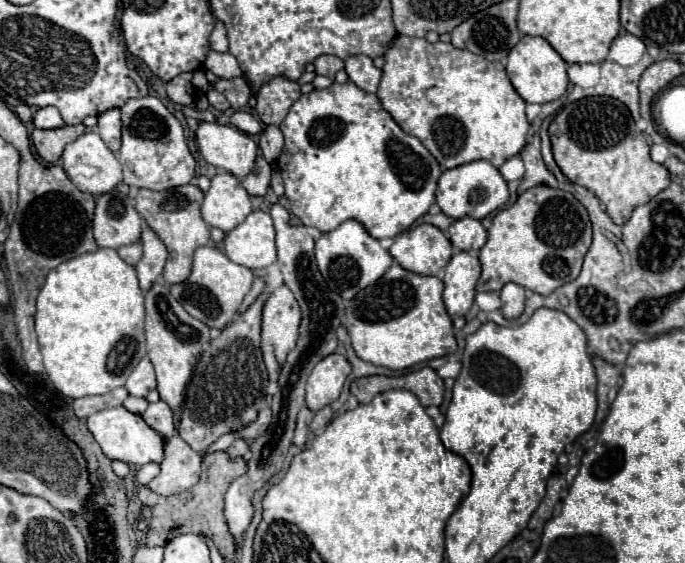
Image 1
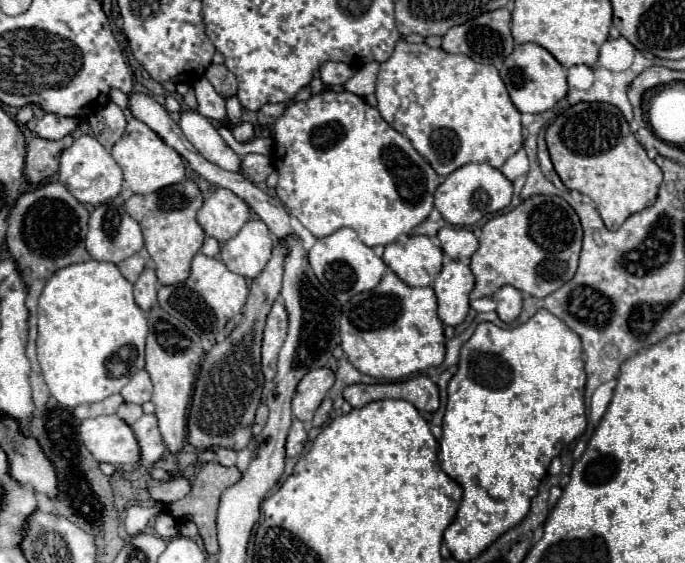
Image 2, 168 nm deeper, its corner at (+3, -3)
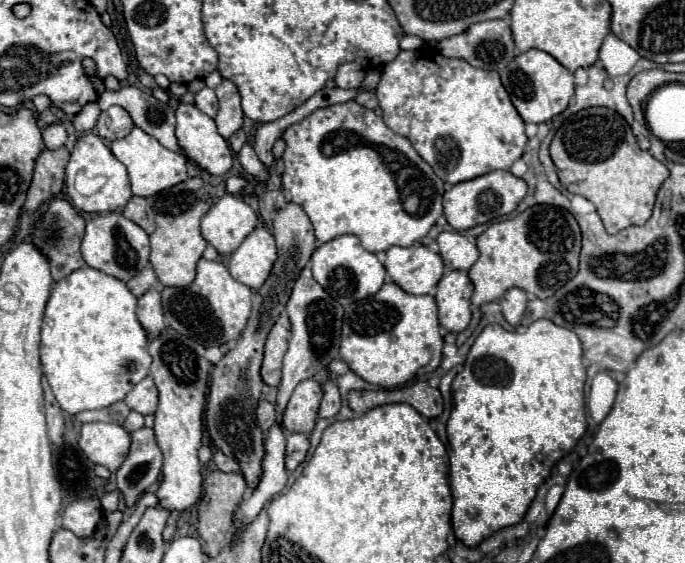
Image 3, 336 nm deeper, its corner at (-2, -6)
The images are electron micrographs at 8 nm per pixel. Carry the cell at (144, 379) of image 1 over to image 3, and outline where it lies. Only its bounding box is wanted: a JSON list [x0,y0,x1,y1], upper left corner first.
[124,376,158,414]

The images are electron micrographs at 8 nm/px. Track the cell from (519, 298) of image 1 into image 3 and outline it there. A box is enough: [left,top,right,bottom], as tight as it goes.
[500,288,528,326]

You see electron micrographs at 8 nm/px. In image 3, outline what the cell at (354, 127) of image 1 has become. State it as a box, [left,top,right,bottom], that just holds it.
[282,100,444,252]

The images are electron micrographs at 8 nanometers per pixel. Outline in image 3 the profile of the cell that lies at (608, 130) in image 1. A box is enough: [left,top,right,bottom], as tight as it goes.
[550,108,668,234]

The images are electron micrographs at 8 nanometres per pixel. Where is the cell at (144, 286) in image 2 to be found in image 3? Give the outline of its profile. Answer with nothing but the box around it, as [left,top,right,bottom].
[138,288,164,336]

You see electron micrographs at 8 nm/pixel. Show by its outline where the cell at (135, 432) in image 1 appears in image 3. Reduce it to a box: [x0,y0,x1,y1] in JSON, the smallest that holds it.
[78,422,130,472]

